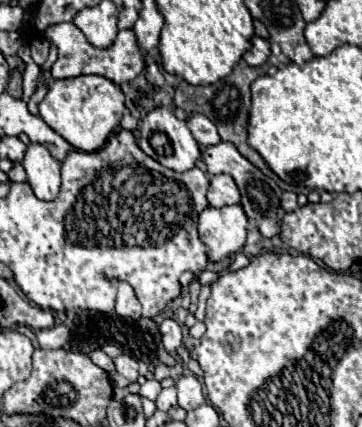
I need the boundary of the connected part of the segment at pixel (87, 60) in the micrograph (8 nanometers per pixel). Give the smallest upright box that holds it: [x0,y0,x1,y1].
[44,22,144,84]

